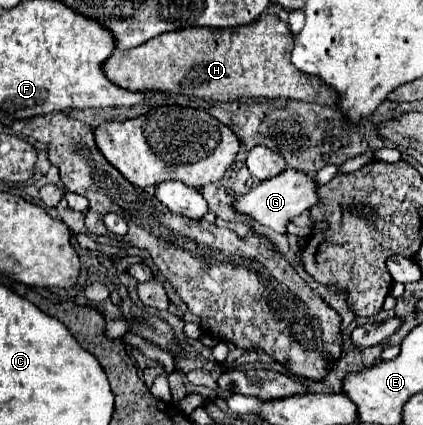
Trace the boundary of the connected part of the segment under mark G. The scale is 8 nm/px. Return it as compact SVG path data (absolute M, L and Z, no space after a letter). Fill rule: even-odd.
M286 168L278 176L260 182L254 190L250 190L244 196L240 196L234 202L234 208L238 212L242 212L242 214L254 216L260 224L272 228L274 232L284 234L290 218L294 218L294 216L298 216L298 214L302 214L306 210L312 210L318 202L320 202L320 198L318 198L316 180L310 178L306 172L298 172L298 170L292 170L292 168Z

